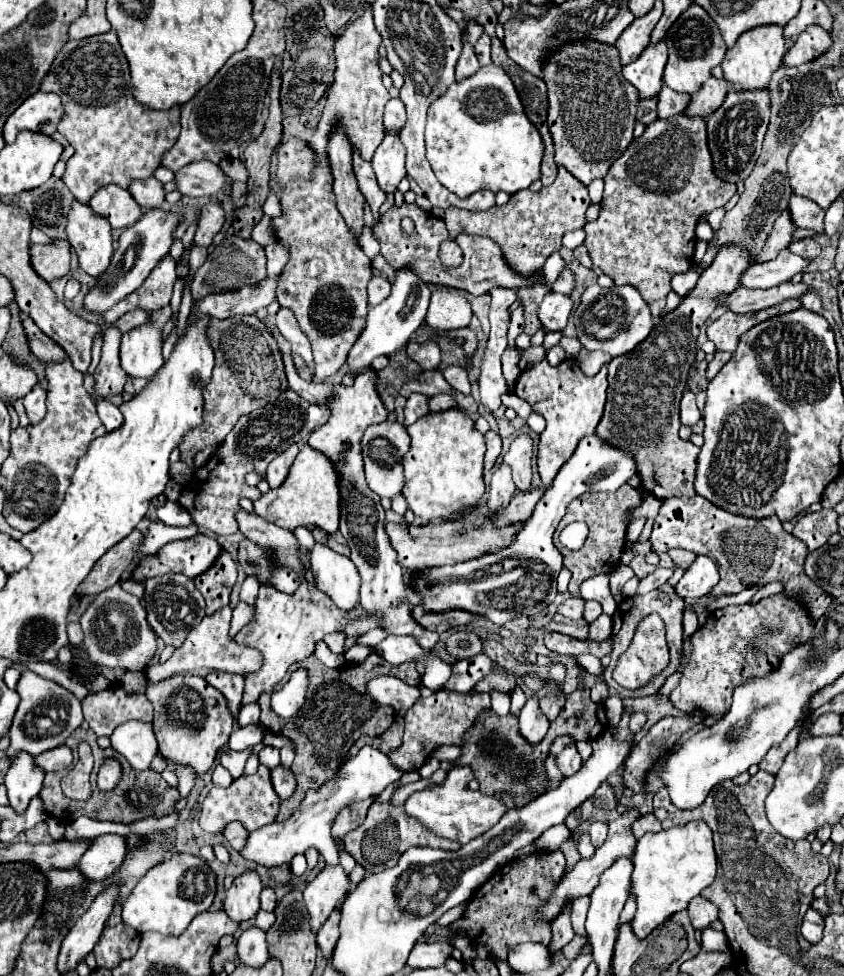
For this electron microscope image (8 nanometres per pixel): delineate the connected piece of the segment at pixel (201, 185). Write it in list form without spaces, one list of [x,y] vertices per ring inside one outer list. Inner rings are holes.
[[[200,160],[178,170],[176,182],[178,182],[178,190],[186,196],[216,198],[218,192],[226,188],[228,176],[214,162]]]

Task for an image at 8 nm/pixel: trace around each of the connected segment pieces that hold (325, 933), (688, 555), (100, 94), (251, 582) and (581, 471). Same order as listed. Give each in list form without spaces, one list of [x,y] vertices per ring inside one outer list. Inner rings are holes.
[[[336,908],[328,918],[326,924],[322,924],[322,928],[318,930],[318,946],[322,948],[324,956],[330,958],[332,950],[334,950],[334,942],[338,940],[338,922],[340,922],[340,910]]]
[[[668,550],[668,556],[674,560],[674,564],[678,566],[678,568],[688,568],[692,562],[694,562],[694,558],[696,558],[696,554],[694,552],[690,552],[690,550]]]
[[[114,30],[66,42],[40,90],[56,92],[62,98],[66,114],[58,132],[76,150],[66,162],[62,180],[82,204],[88,204],[90,196],[106,184],[128,188],[134,180],[152,178],[180,132],[180,106],[152,110],[136,104],[130,90],[130,66]]]
[[[248,576],[248,578],[246,578],[246,582],[242,584],[242,590],[240,590],[240,600],[248,602],[248,604],[254,604],[256,594],[258,594],[258,586],[260,586],[258,578],[256,578],[256,576]]]
[[[596,436],[582,438],[574,456],[562,466],[552,486],[544,492],[540,502],[534,508],[534,516],[524,522],[522,532],[514,538],[514,544],[506,546],[500,552],[486,554],[474,560],[426,568],[424,576],[416,580],[416,590],[422,592],[422,604],[428,612],[446,612],[452,608],[462,608],[474,614],[484,616],[486,620],[502,626],[506,620],[516,616],[534,616],[548,608],[556,594],[556,578],[562,568],[562,554],[556,550],[552,542],[552,534],[566,514],[568,504],[584,492],[598,490],[618,490],[636,474],[634,460],[618,448],[604,444]],[[502,562],[520,562],[520,566],[512,570],[504,570]]]

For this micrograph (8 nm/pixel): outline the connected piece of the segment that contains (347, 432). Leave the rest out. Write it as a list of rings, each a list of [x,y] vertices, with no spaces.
[[[267,315],[262,319],[271,334],[280,344],[280,352],[284,356],[286,364],[286,376],[290,388],[300,394],[304,400],[312,404],[324,404],[330,410],[330,418],[326,424],[316,428],[310,434],[308,444],[320,452],[324,452],[332,462],[338,466],[338,472],[342,476],[342,516],[340,516],[340,532],[348,542],[350,548],[350,560],[356,564],[360,576],[362,576],[362,588],[360,588],[360,604],[362,608],[382,618],[382,626],[388,630],[388,634],[410,634],[414,636],[422,648],[432,650],[440,642],[440,634],[422,628],[420,624],[414,624],[414,616],[410,616],[410,606],[406,602],[406,586],[402,580],[402,568],[396,564],[396,552],[390,546],[390,540],[384,532],[384,508],[380,504],[380,498],[370,492],[366,478],[364,478],[364,466],[362,466],[362,436],[364,430],[370,424],[384,422],[388,418],[388,408],[384,406],[378,386],[376,386],[376,370],[368,368],[362,372],[354,386],[342,386],[342,384],[320,384],[320,382],[306,382],[296,374],[296,368],[292,364],[292,350],[290,344],[280,336],[275,324],[275,315]]]

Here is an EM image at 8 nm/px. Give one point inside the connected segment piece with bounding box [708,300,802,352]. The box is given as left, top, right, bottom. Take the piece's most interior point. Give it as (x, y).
(724, 332)

